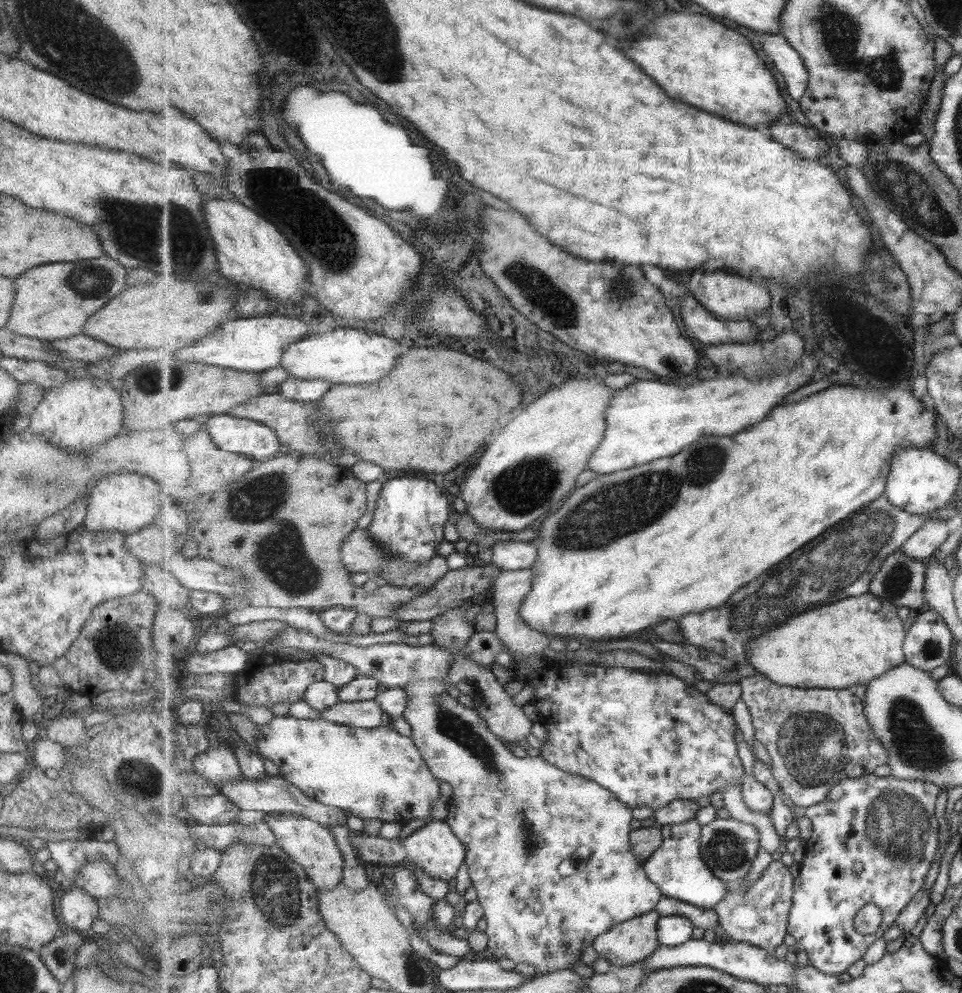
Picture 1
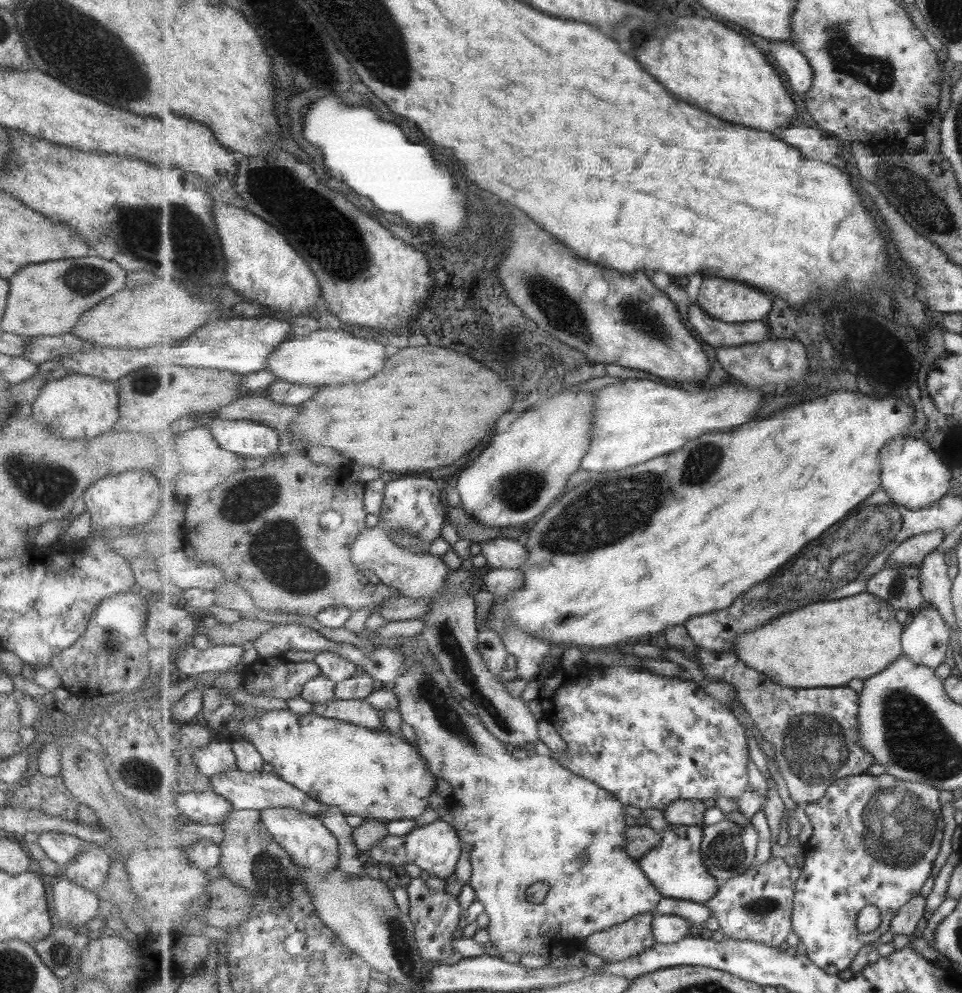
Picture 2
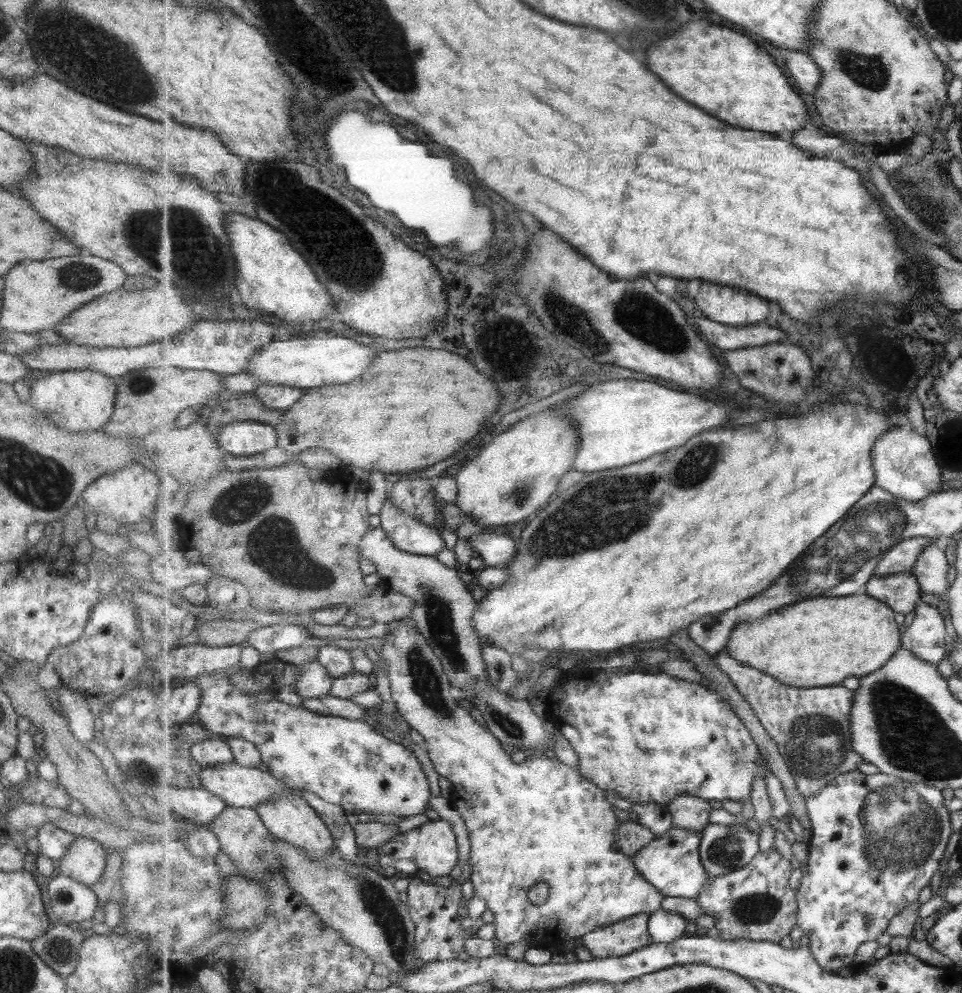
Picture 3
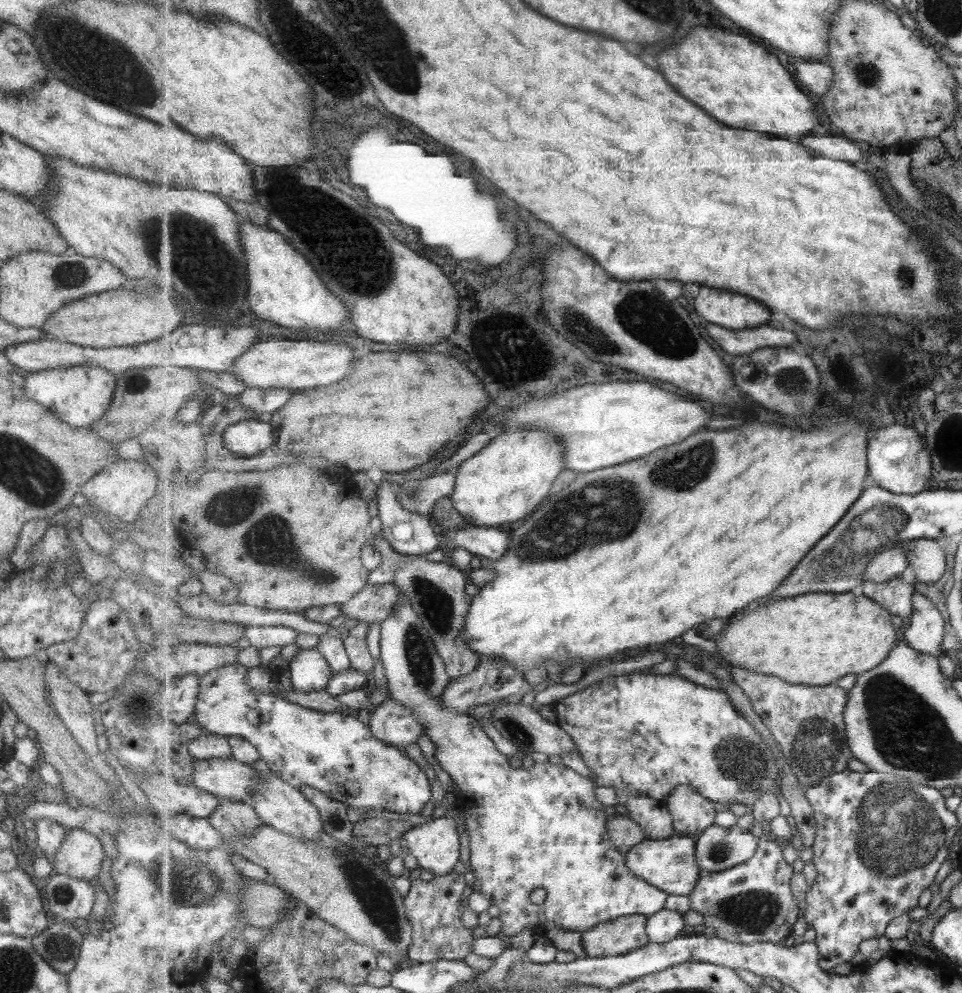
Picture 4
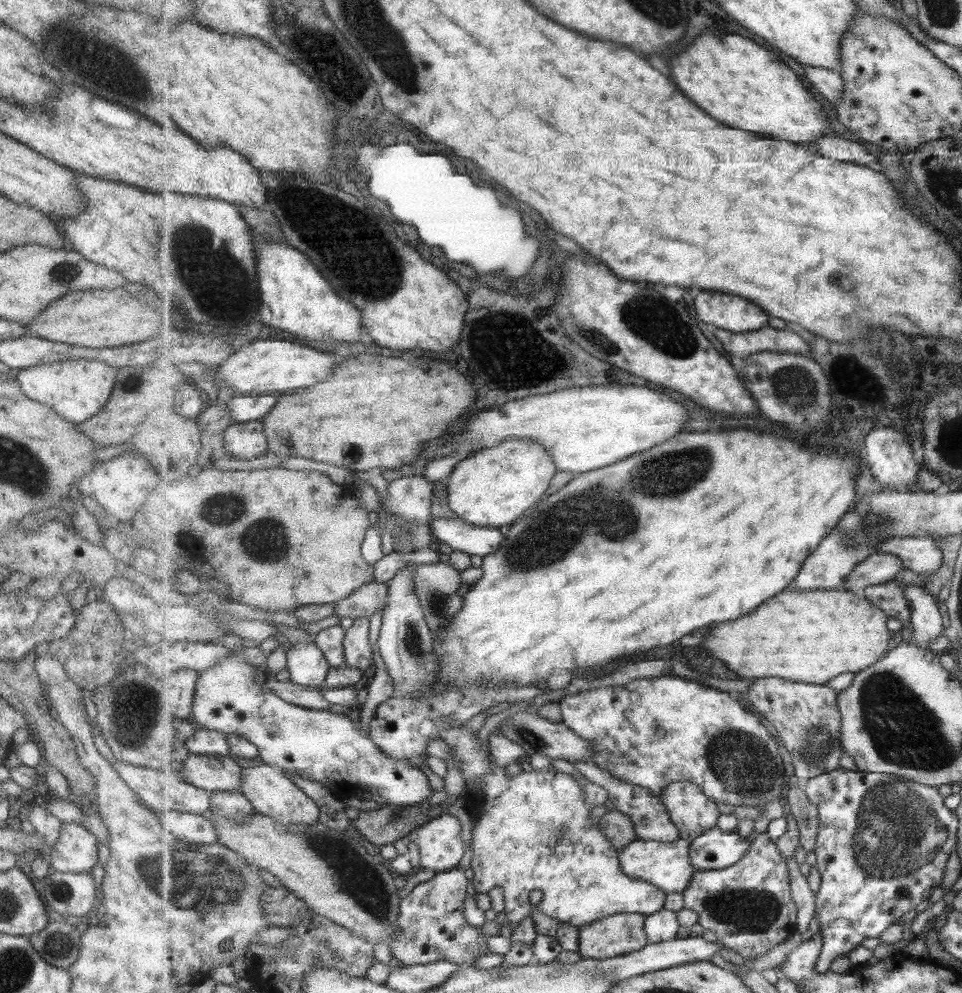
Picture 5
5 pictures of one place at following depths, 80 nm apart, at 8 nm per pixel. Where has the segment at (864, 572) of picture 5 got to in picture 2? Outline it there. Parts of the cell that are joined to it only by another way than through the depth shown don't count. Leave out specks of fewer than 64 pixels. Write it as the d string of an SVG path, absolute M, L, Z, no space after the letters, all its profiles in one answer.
M935 531L913 536L913 538L905 540L904 544L901 544L900 548L889 556L886 564L920 567L923 559L927 558L931 552L935 552L938 548L941 549L946 535L945 531Z

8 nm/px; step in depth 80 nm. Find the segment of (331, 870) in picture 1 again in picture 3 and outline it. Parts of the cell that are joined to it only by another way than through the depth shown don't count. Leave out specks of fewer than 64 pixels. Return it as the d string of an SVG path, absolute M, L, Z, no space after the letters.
M297 794L279 796L267 804L257 806L256 809L264 820L265 826L275 837L305 849L306 855L312 859L321 860L335 846L332 832L325 821L313 805L309 805Z

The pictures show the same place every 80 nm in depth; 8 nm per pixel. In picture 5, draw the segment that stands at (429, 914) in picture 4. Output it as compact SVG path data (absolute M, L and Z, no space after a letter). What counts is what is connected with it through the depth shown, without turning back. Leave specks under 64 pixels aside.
M461 869L436 873L433 878L415 886L401 901L397 920L400 931L392 936L391 954L407 966L439 961L470 966L483 954L489 954L488 936L465 918L465 902L473 893L472 887L473 880Z

